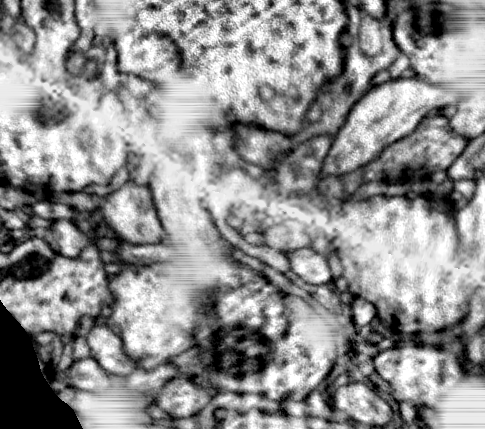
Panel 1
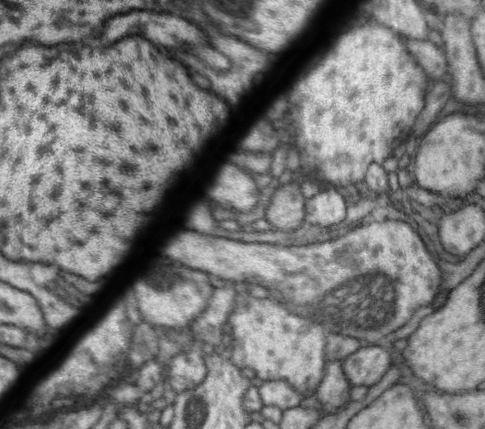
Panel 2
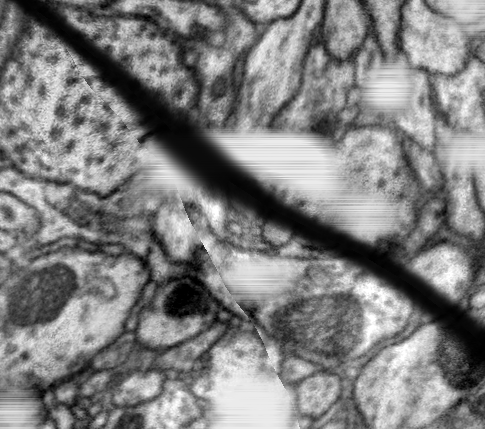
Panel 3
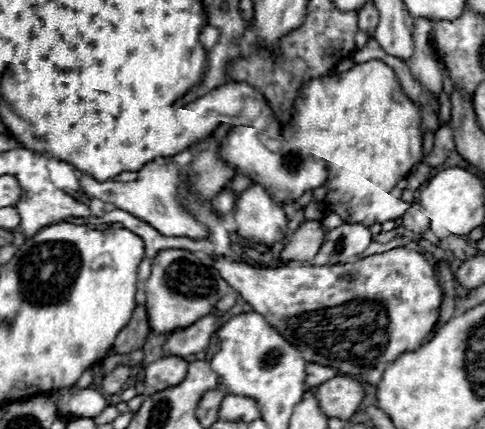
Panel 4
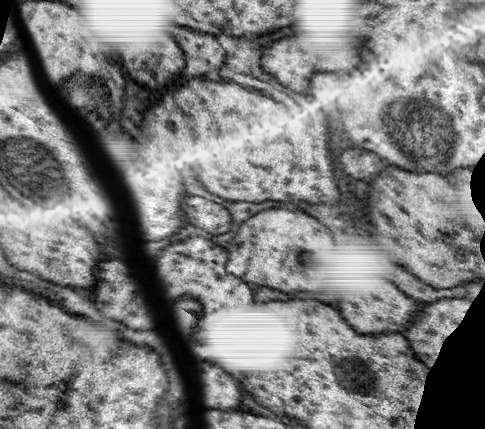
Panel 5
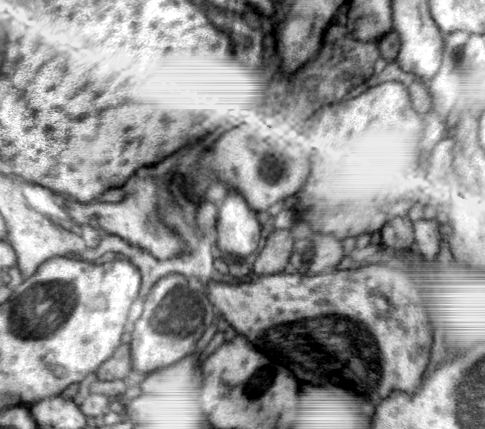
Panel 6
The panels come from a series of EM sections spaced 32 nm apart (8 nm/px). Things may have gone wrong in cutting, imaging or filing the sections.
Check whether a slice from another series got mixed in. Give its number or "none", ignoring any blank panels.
5

